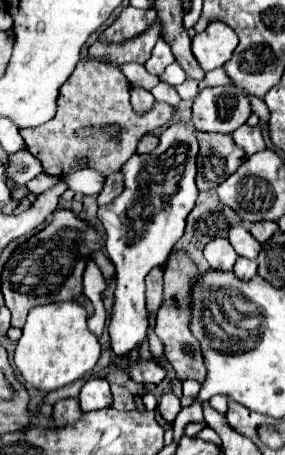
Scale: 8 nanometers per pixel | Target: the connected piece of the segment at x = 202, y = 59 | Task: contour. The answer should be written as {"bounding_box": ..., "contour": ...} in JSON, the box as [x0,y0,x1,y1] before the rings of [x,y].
{"bounding_box":[192,22,238,72],"contour":[[[212,22],[208,28],[192,38],[192,54],[204,72],[224,66],[238,44],[236,32],[224,22]]]}

